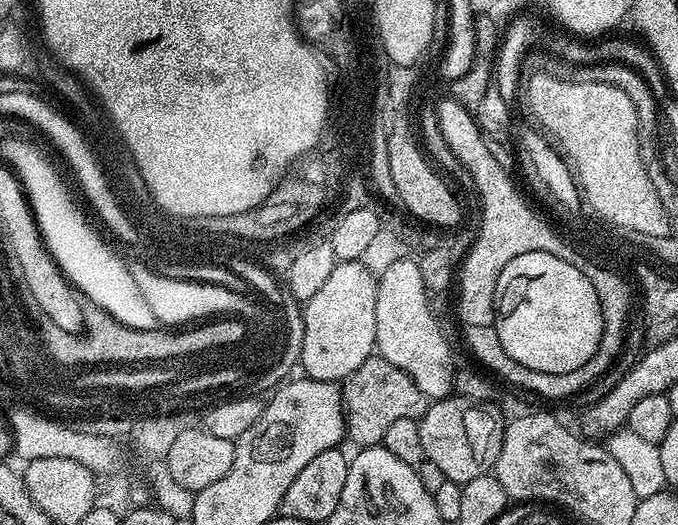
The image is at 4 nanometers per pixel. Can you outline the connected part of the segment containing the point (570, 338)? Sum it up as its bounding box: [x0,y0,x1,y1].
[500,266,604,372]

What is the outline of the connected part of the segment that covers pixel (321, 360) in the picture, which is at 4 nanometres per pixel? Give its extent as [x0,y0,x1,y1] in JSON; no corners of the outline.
[298,260,377,382]

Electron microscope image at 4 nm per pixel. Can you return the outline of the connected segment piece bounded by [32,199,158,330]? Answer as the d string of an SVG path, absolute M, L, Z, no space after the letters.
M75 199L32 200L32 213L38 222L40 237L44 239L56 265L77 291L94 298L103 310L116 315L120 321L145 330L157 327L154 310L150 310L146 298L142 298L142 290L138 290L138 282L134 282L128 264L112 253L114 248L111 243L100 244L98 236L88 232L89 217L80 213L78 204Z

